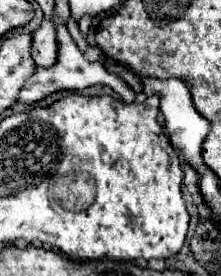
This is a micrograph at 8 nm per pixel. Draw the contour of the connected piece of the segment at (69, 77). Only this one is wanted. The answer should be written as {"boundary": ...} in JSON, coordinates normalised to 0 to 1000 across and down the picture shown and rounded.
{"boundary":[[[262,80],[262,159],[271,159],[271,203],[262,203],[262,225],[226,246],[163,246],[163,261],[136,275],[136,290],[109,304],[109,319],[90,326],[90,348],[81,362],[109,370],[109,377],[145,377],[163,362],[190,362],[199,348],[235,341],[235,333],[262,333],[262,326],[380,326],[398,312],[425,312],[425,304],[480,304],[498,319],[516,319],[525,341],[543,341],[543,355],[561,370],[606,370],[606,333],[588,326],[588,312],[534,283],[525,268],[498,268],[462,246],[452,225],[416,232],[380,210],[380,196],[353,181],[353,167],[335,159],[335,145],[317,138],[299,94],[281,94]]]}

